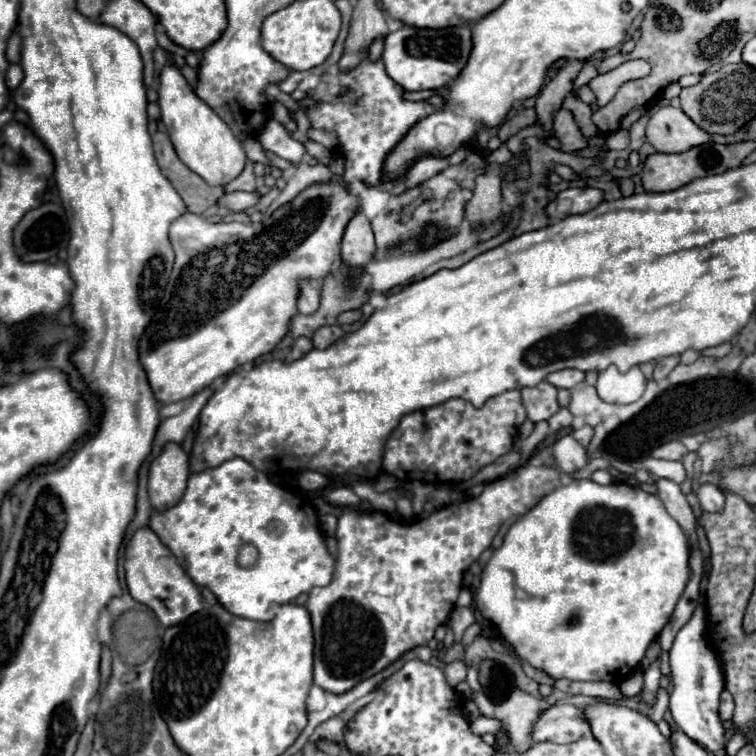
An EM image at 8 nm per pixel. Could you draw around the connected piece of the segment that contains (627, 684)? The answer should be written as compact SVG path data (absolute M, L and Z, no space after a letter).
M633 672L629 678L625 678L623 682L621 682L621 692L625 694L625 696L635 696L641 688L643 688L643 674L639 674L639 672Z

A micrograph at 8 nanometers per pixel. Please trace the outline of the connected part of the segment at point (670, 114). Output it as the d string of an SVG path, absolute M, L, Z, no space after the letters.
M663 106L647 124L647 142L663 154L687 152L695 146L707 144L711 136L703 132L681 108Z

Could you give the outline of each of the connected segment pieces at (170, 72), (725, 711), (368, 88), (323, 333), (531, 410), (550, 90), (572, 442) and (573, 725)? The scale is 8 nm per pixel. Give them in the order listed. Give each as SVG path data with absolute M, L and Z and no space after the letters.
M165 66L161 72L159 108L161 120L169 132L179 160L183 160L183 164L187 164L207 184L225 186L243 172L247 156L241 142L221 120L221 116L193 92L193 88L187 84L183 74L175 66Z
M723 690L721 694L721 720L731 720L733 716L733 700L731 700L731 694L727 690Z
M363 58L363 62L351 70L351 72L325 72L321 76L321 82L317 88L313 88L309 92L311 98L315 98L319 104L311 106L307 116L311 120L313 128L321 128L321 130L333 130L339 134L339 146L341 146L341 154L345 156L347 164L345 164L345 180L353 182L353 180L363 180L365 184L371 186L379 186L385 192L391 192L395 188L397 182L381 182L381 164L385 154L405 136L405 132L423 116L435 112L435 106L427 104L427 102L407 102L401 98L403 88L399 84L395 84L385 68L383 62L369 62L369 58Z
M333 324L333 326L323 326L323 328L319 328L319 330L315 332L315 336L313 336L313 346L315 346L315 348L329 348L331 344L339 342L343 336L345 336L345 332L341 330L341 326L337 326L337 324Z
M541 382L533 388L523 388L521 398L527 410L527 418L535 424L541 420L549 420L561 408L557 402L557 388L547 382Z
M569 60L561 68L561 72L539 92L537 104L535 104L535 110L537 110L537 122L535 124L547 132L547 136L541 140L547 140L553 136L553 118L561 110L565 96L571 92L573 80L575 80L577 72L581 70L581 66L583 66L583 62Z
M571 434L559 438L559 440L553 444L551 452L553 452L555 464L557 464L557 466L561 468L561 472L565 472L565 474L573 474L575 470L583 468L585 462L589 460L587 450L585 450Z
M553 704L547 708L533 730L535 742L569 744L591 734L591 726L581 708L573 704Z

